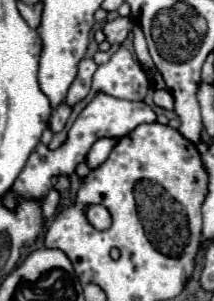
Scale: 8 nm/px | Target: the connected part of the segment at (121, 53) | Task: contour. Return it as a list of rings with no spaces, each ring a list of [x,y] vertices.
[[[121,47],[109,63],[99,65],[99,69],[93,75],[93,83],[91,83],[91,91],[89,95],[79,101],[73,107],[73,113],[69,117],[67,127],[61,133],[53,135],[53,141],[49,143],[49,149],[57,149],[59,145],[63,145],[63,141],[67,139],[67,133],[71,129],[71,123],[77,119],[77,115],[85,109],[87,103],[91,103],[91,99],[97,93],[105,93],[105,95],[113,95],[117,99],[129,99],[129,101],[143,101],[145,93],[147,93],[147,75],[141,69],[139,61],[135,59],[135,55],[131,51],[127,51],[125,47]]]

